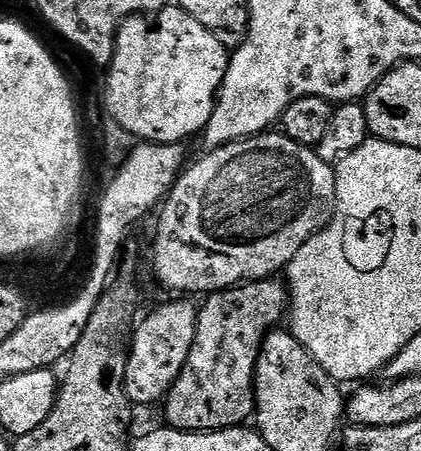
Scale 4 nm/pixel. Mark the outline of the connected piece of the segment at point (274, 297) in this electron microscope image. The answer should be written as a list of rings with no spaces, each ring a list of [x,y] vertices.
[[[266,279],[264,281],[250,281],[244,285],[234,285],[232,289],[222,289],[219,293],[210,293],[204,298],[205,302],[200,302],[197,311],[197,330],[195,331],[195,343],[191,347],[191,355],[187,355],[187,363],[179,375],[179,379],[171,387],[171,391],[165,396],[163,410],[168,428],[178,429],[184,433],[217,433],[221,429],[235,429],[244,426],[244,421],[254,416],[255,413],[255,375],[257,374],[257,360],[261,343],[266,335],[282,324],[281,320],[286,320],[290,312],[289,307],[289,290],[286,282],[281,279]]]

